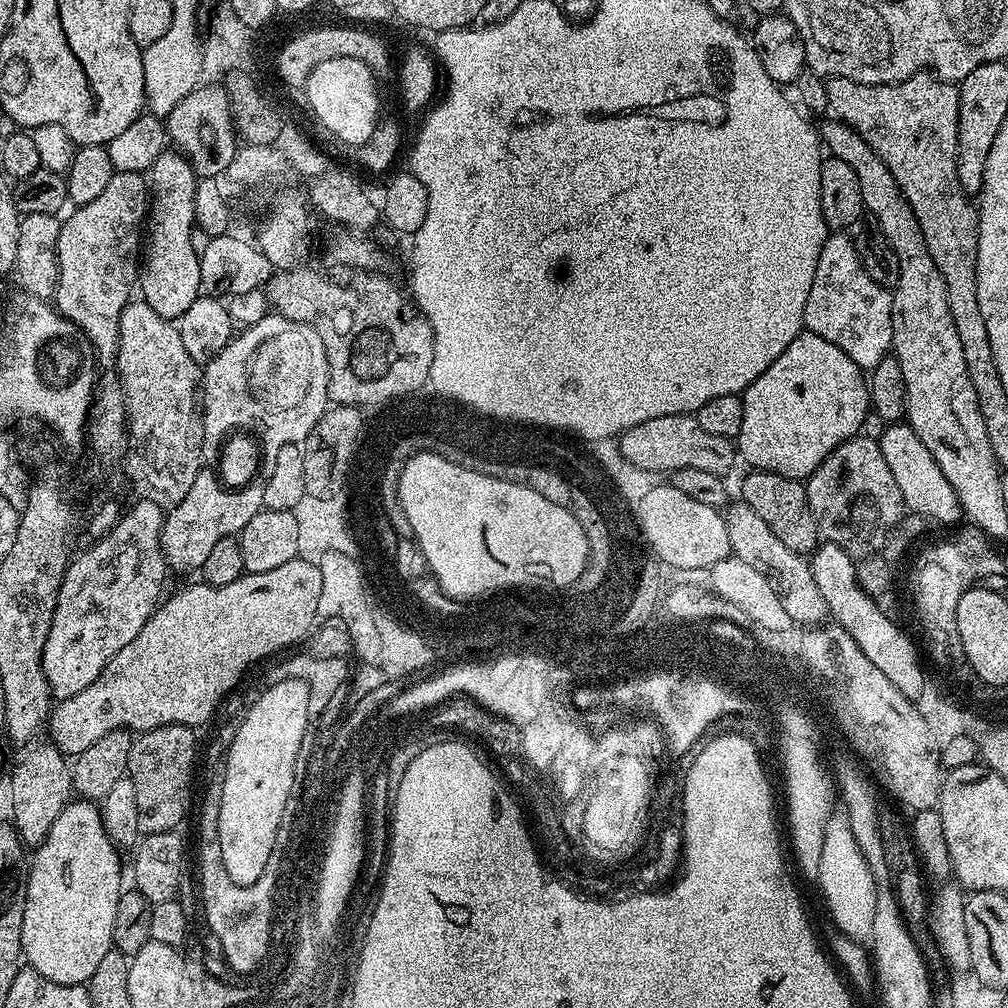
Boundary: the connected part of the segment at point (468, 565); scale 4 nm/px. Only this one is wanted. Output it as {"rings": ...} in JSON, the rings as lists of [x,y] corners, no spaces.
{"rings":[[[438,455],[414,458],[413,466],[406,466],[404,476],[404,509],[409,518],[412,519],[413,525],[420,532],[422,551],[428,552],[428,556],[423,561],[427,565],[427,571],[435,577],[440,585],[440,591],[445,597],[449,597],[451,592],[460,592],[460,602],[470,602],[475,596],[487,597],[492,592],[494,584],[510,584],[513,582],[554,582],[554,584],[564,587],[568,582],[579,577],[581,573],[580,564],[588,561],[587,533],[584,532],[580,525],[580,519],[575,515],[572,508],[563,504],[556,504],[550,498],[538,494],[524,484],[515,484],[509,480],[488,476],[485,472],[454,465],[453,462],[446,462],[446,459],[440,458]]]}

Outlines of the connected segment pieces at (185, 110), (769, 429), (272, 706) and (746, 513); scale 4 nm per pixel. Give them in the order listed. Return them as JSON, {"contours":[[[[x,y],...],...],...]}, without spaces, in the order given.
{"contours":[[[[201,83],[166,118],[167,139],[182,153],[185,160],[192,164],[197,177],[223,177],[227,173],[230,162],[236,157],[238,133],[236,123],[232,120],[230,98],[226,94],[223,83]]],[[[801,330],[770,362],[770,366],[742,394],[742,430],[738,437],[738,452],[746,463],[761,472],[782,474],[791,480],[807,481],[822,461],[842,442],[857,435],[863,426],[863,418],[869,412],[868,380],[865,373],[834,342],[818,338],[818,334]]],[[[278,682],[277,688],[274,688],[269,683],[263,689],[263,692],[256,701],[248,708],[248,713],[241,715],[240,725],[237,728],[237,733],[234,734],[231,744],[228,745],[228,753],[224,760],[223,780],[220,786],[220,813],[218,814],[218,842],[222,846],[222,866],[226,866],[226,874],[230,874],[230,878],[234,882],[238,882],[238,886],[248,888],[252,882],[258,881],[262,875],[262,870],[265,869],[266,861],[270,857],[270,852],[274,847],[274,838],[277,837],[278,826],[281,825],[282,812],[285,809],[285,799],[283,792],[286,790],[286,784],[292,784],[292,764],[294,755],[294,742],[300,737],[300,732],[306,725],[307,716],[302,712],[302,705],[307,701],[305,688],[298,682]]],[[[737,499],[729,503],[722,512],[726,522],[726,534],[730,538],[732,547],[731,555],[737,556],[742,562],[748,563],[770,586],[774,586],[774,594],[782,598],[782,606],[786,609],[786,614],[790,614],[793,625],[808,624],[804,626],[820,626],[825,623],[829,615],[826,602],[814,582],[811,563],[805,557],[799,556],[790,546],[785,546],[774,530],[762,522],[762,518],[744,499]]]]}

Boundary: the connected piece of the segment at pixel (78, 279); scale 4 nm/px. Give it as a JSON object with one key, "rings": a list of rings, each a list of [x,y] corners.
{"rings":[[[115,171],[93,202],[75,207],[74,212],[61,221],[56,247],[59,278],[52,300],[56,310],[86,334],[101,369],[111,369],[116,358],[118,322],[121,310],[131,299],[130,288],[132,286],[133,289],[137,279],[138,253],[142,246],[142,229],[148,207],[149,185],[145,175],[134,171]]]}

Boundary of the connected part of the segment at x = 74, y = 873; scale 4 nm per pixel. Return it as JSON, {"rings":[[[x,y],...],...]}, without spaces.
{"rings":[[[83,798],[67,804],[50,834],[35,849],[26,872],[26,902],[20,946],[27,967],[55,984],[87,985],[98,962],[113,951],[114,910],[118,910],[120,856],[104,829],[95,803]]]}

